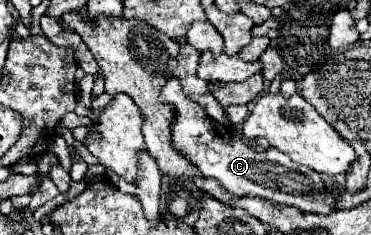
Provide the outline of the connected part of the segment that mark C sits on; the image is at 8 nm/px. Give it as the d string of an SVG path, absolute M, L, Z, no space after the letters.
M170 78L160 92L160 102L170 104L174 110L172 120L172 148L182 154L188 162L192 162L202 176L216 178L226 190L234 196L258 196L262 200L270 200L274 204L296 206L304 212L312 214L330 214L334 212L334 194L326 190L324 180L318 172L298 166L290 160L288 154L278 148L268 148L264 152L256 152L250 144L242 142L234 132L212 120L200 104L186 98L178 78Z

